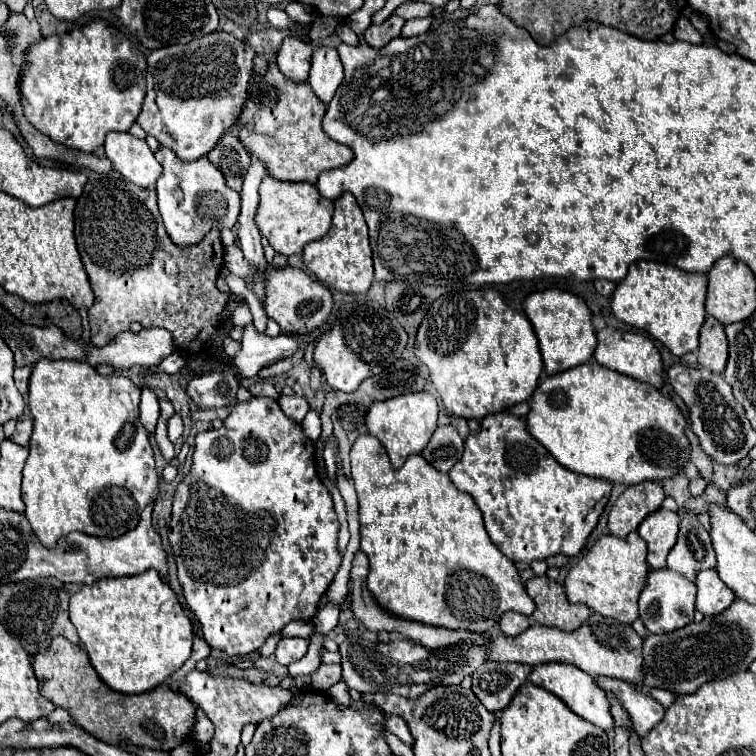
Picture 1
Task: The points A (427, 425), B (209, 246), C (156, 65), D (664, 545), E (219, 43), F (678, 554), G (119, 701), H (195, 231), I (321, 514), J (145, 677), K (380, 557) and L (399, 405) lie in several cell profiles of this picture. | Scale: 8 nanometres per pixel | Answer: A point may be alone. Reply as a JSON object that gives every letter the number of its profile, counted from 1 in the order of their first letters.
{"A":1,"B":2,"C":3,"D":4,"E":3,"F":5,"G":6,"H":7,"I":8,"J":9,"K":10,"L":1}

